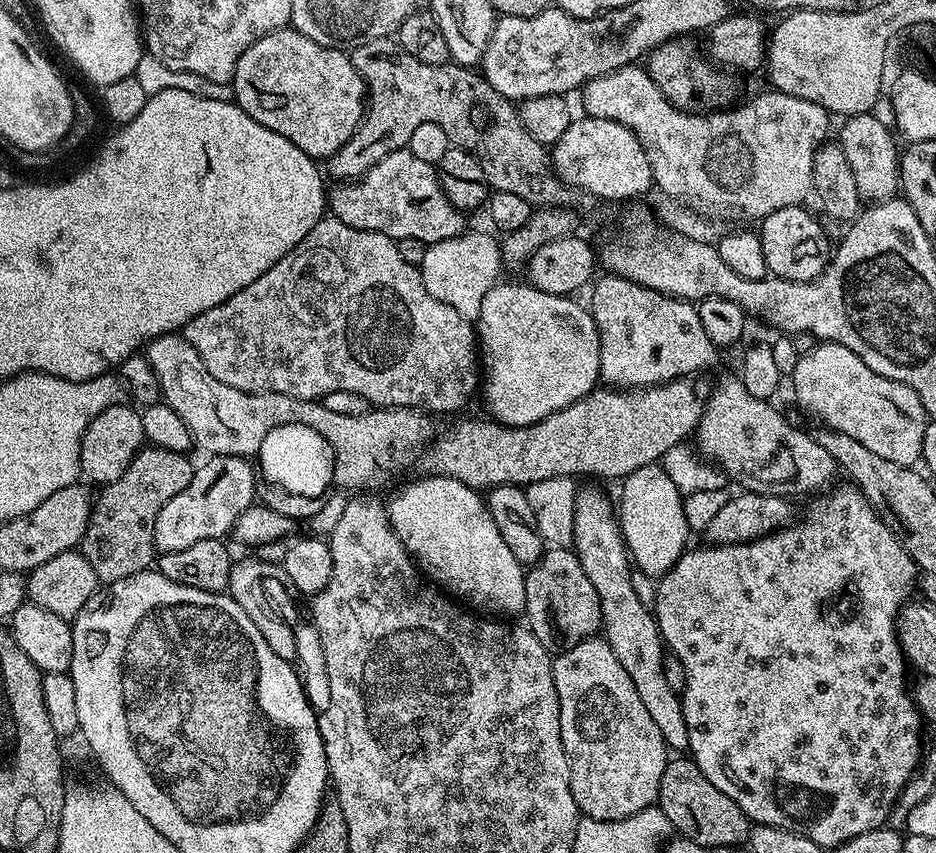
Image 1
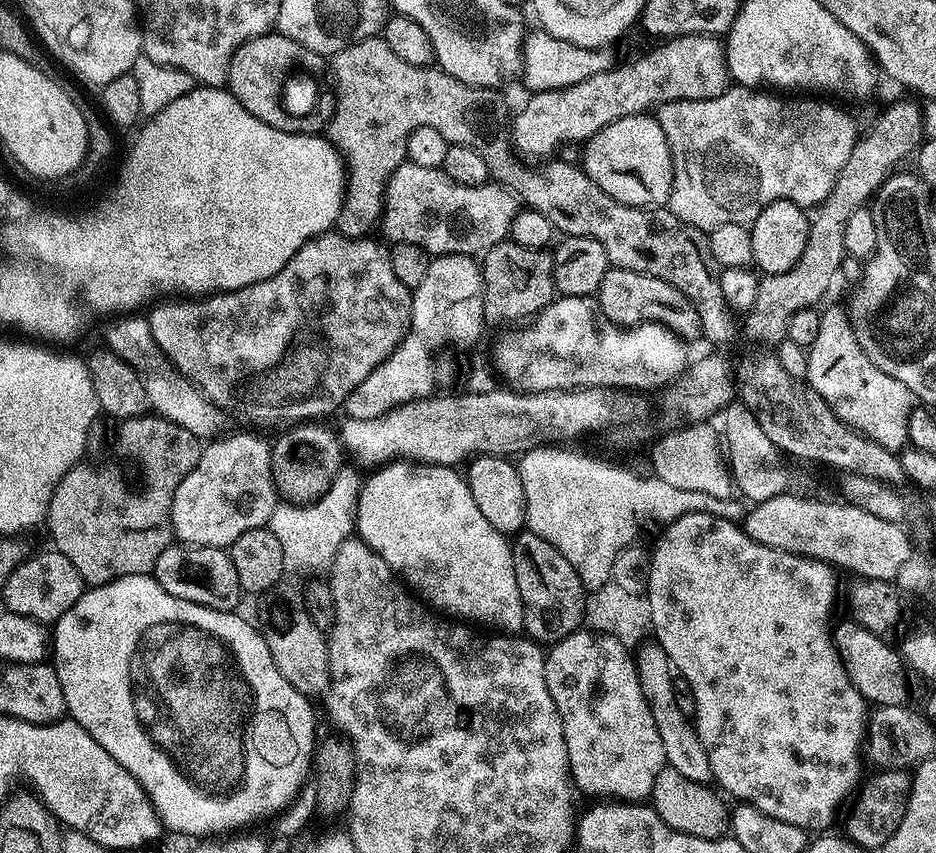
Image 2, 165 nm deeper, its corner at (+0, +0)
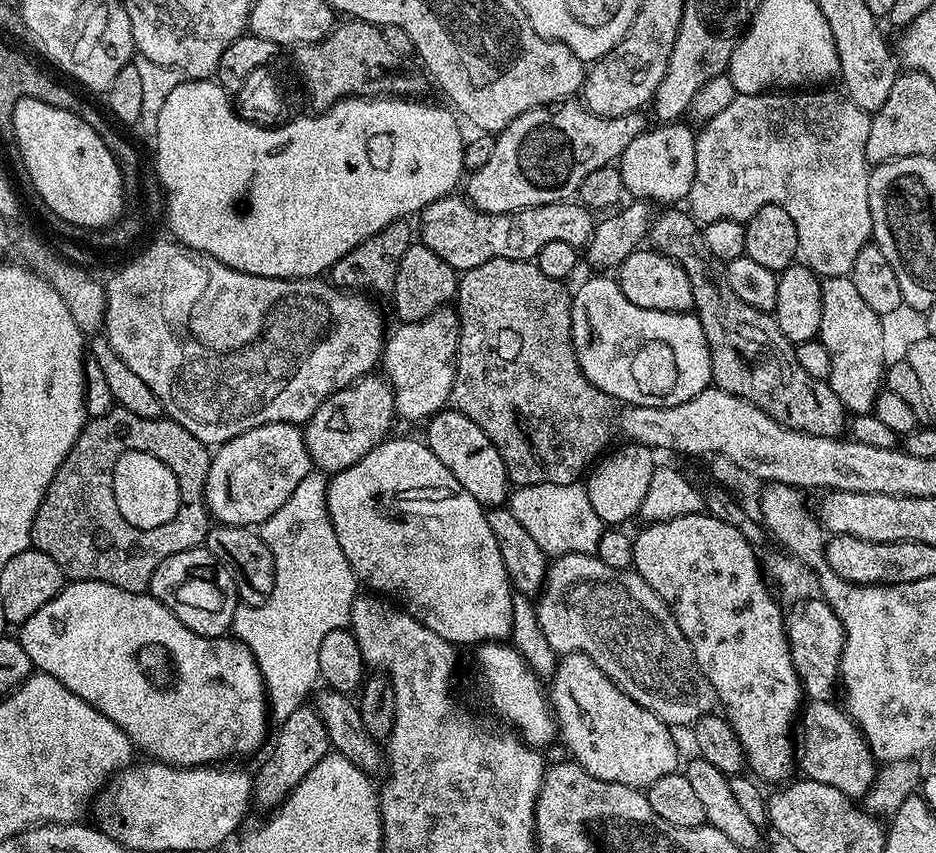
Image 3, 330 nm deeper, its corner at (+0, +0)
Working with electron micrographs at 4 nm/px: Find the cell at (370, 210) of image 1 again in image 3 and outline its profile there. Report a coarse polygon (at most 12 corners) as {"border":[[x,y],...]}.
{"border":[[460,194],[419,213],[419,239],[450,267],[532,260],[587,245],[579,202],[483,212]]}

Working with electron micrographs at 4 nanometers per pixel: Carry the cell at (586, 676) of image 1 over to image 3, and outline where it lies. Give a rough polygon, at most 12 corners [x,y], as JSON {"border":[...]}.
{"border":[[586,654],[550,703],[575,763],[641,790],[681,767],[669,725]]}

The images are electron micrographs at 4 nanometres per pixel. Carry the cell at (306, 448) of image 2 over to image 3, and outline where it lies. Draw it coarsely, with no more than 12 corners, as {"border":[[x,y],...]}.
{"border":[[369,374],[338,390],[316,416],[360,420],[360,440],[303,425],[313,465],[354,466],[389,439],[392,385]]}

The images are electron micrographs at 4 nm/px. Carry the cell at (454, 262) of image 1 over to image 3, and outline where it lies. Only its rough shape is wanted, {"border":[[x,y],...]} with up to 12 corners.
{"border":[[460,317],[401,323],[382,368],[397,417],[452,399]]}

